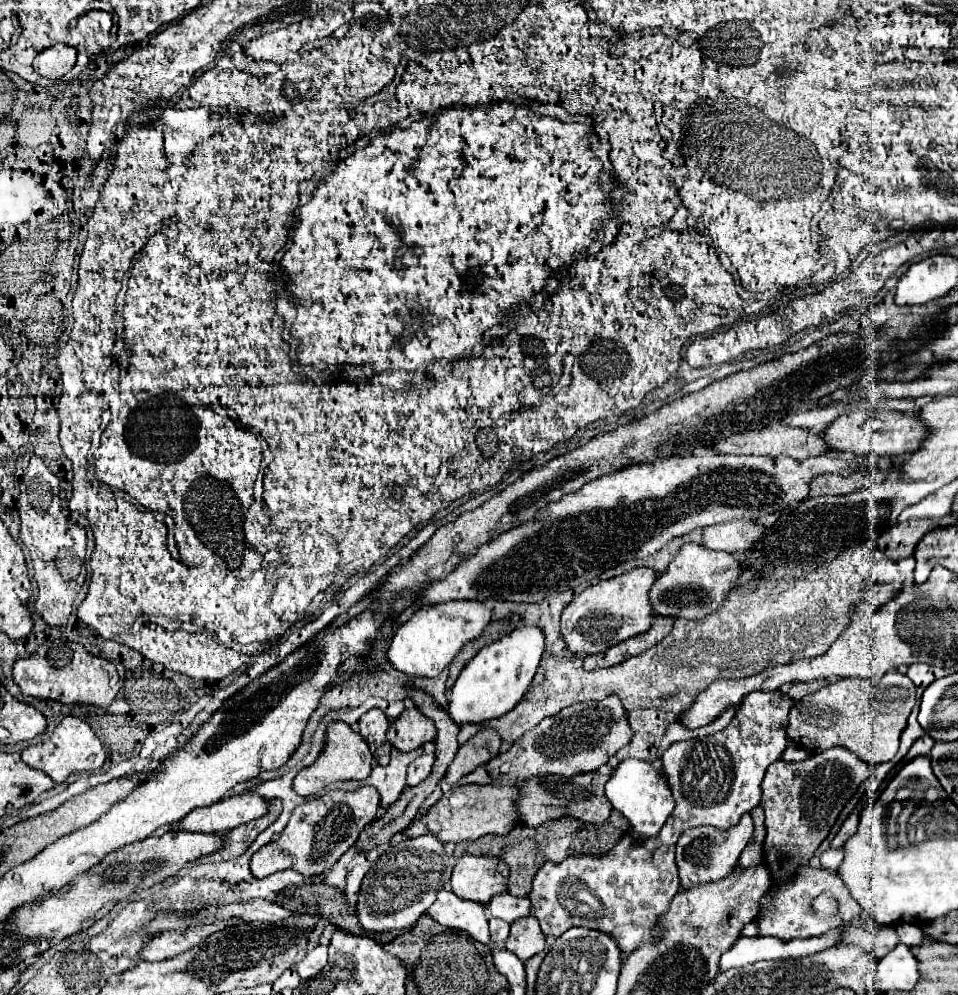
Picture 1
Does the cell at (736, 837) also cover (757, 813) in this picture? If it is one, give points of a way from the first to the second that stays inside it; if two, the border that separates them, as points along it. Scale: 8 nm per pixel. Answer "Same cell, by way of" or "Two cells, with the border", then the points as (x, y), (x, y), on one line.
Two cells, with the border (739, 867), (740, 856), (742, 855), (744, 848), (746, 848), (746, 846), (748, 845), (748, 842), (752, 839), (754, 825), (751, 813)

